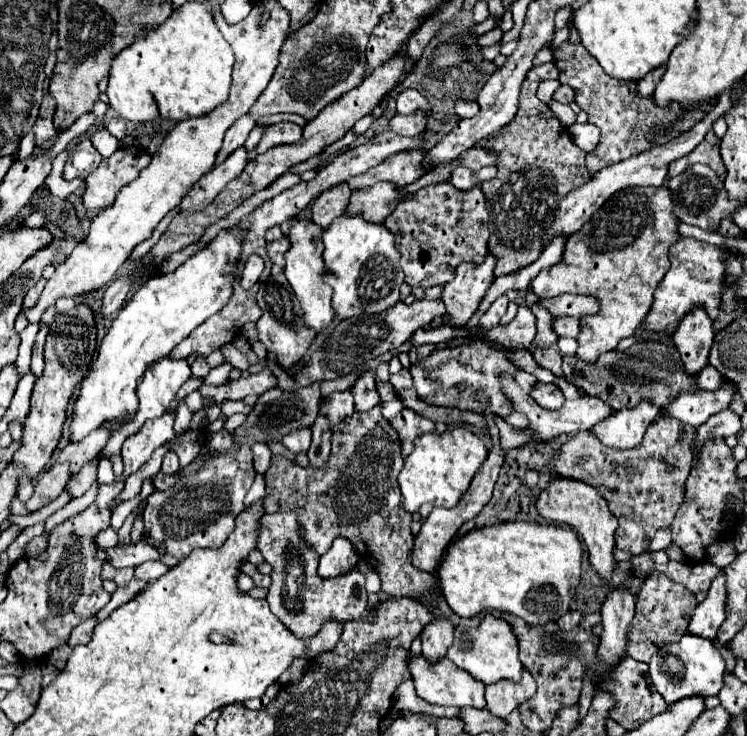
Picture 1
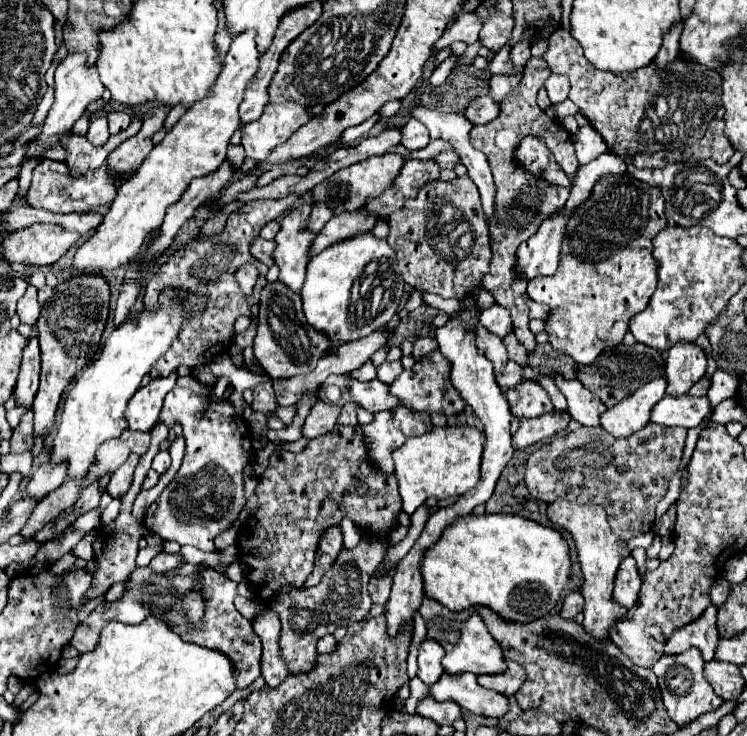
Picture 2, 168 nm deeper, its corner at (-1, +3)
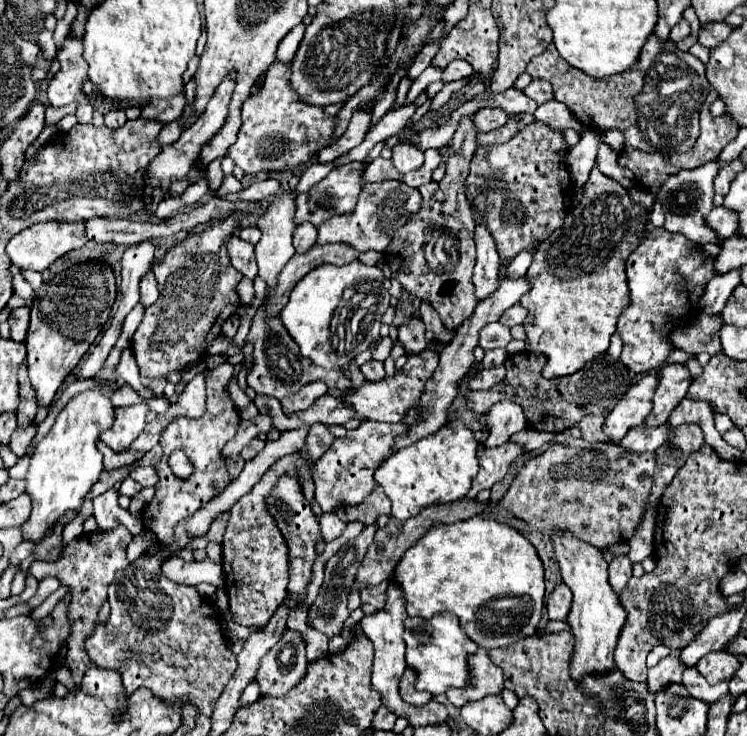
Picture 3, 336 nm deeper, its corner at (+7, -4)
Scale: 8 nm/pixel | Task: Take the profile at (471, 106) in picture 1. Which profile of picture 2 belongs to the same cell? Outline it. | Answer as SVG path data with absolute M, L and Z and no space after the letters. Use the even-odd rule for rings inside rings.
M482 96L482 98L474 98L468 108L464 110L464 116L472 122L472 124L488 124L490 120L494 120L500 114L500 108L494 104L494 100L490 96Z

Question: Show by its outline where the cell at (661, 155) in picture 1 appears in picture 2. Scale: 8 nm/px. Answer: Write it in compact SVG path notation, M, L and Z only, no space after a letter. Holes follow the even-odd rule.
M576 206L570 214L558 210L552 218L544 220L540 230L518 248L516 270L520 274L530 280L536 276L552 276L558 270L564 230L576 210L580 210L580 206Z

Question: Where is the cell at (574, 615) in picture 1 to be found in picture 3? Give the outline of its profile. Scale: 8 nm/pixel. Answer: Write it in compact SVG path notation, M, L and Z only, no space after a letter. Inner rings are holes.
M560 583L554 587L554 591L550 593L548 601L546 601L546 609L548 609L548 617L550 619L560 619L564 621L568 611L570 611L570 603L572 603L572 593L570 589Z

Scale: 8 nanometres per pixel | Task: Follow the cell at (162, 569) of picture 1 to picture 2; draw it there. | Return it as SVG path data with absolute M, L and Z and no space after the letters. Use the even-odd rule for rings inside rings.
M158 554L152 562L150 562L150 568L154 570L154 572L168 572L168 570L172 570L172 568L176 568L176 566L180 566L182 564L182 554Z

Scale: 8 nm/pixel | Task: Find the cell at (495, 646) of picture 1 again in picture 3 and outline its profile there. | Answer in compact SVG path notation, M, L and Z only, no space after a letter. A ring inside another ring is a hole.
M438 613L432 619L408 617L404 621L404 641L406 641L406 665L416 673L416 689L430 691L432 695L442 695L450 687L464 687L468 677L468 655L478 647L466 637L454 613Z

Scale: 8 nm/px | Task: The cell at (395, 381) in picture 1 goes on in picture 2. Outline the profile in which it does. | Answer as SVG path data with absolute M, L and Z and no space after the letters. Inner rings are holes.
M384 362L380 368L378 368L378 378L386 384L392 384L400 374L402 374L402 362Z

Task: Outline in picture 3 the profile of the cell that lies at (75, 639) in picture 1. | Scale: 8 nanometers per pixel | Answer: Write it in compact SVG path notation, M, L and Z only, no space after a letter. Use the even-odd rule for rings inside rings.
M302 427L282 433L278 441L268 441L254 459L246 461L242 473L232 479L224 491L216 493L206 507L176 525L172 545L162 545L152 551L152 557L138 557L128 565L128 569L120 569L120 573L116 573L116 579L108 587L108 603L112 607L110 619L104 625L96 625L96 633L86 641L86 651L96 665L106 667L112 663L108 669L120 669L126 697L136 689L146 687L158 697L164 697L164 701L188 697L188 703L192 703L198 713L212 715L216 699L236 671L236 657L222 637L218 611L194 587L168 581L160 573L160 565L168 557L184 551L188 541L206 535L212 521L230 511L232 505L262 479L272 463L288 453L296 453L304 445L306 433L308 427Z

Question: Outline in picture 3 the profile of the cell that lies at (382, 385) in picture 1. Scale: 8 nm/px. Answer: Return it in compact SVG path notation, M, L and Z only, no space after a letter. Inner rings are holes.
M260 307L256 311L254 323L250 327L248 339L254 345L254 367L248 373L248 387L252 387L256 391L256 395L268 395L268 397L276 397L278 401L282 401L288 395L294 395L296 391L300 391L306 383L310 381L324 381L330 389L334 389L336 379L342 377L342 371L326 371L322 367L316 367L312 361L304 359L300 355L298 345L292 341L292 337L288 335L288 331L284 329L280 317L272 317L272 319L264 319L266 313Z

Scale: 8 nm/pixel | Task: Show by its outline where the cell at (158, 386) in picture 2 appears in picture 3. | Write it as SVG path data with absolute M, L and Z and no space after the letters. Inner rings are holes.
M146 405L120 407L114 413L114 423L100 435L100 441L106 443L114 453L124 453L130 449L132 441L142 433L146 425Z

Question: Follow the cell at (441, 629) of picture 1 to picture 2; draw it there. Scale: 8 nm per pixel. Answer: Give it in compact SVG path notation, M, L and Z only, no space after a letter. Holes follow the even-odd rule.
M424 640L420 644L420 650L418 650L418 678L432 686L440 674L442 674L442 658L444 658L444 648L438 644L438 642L432 642L432 640Z

